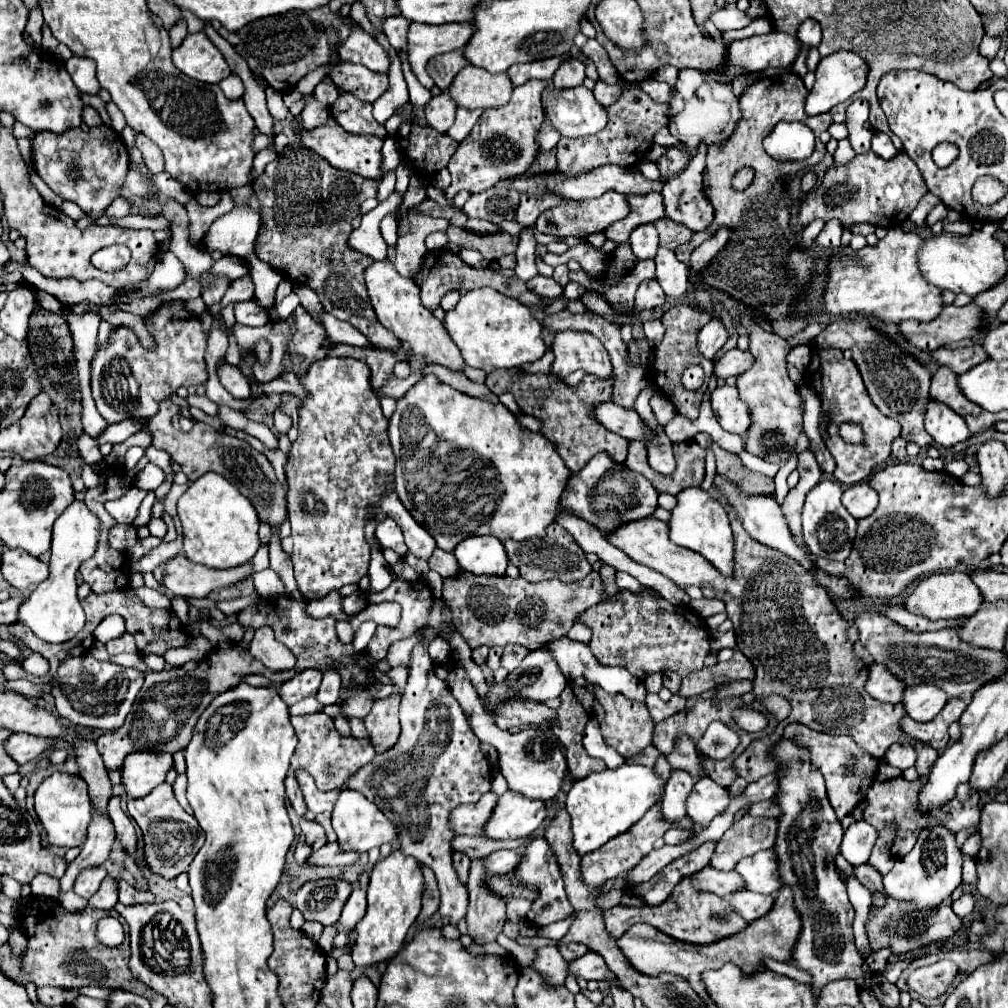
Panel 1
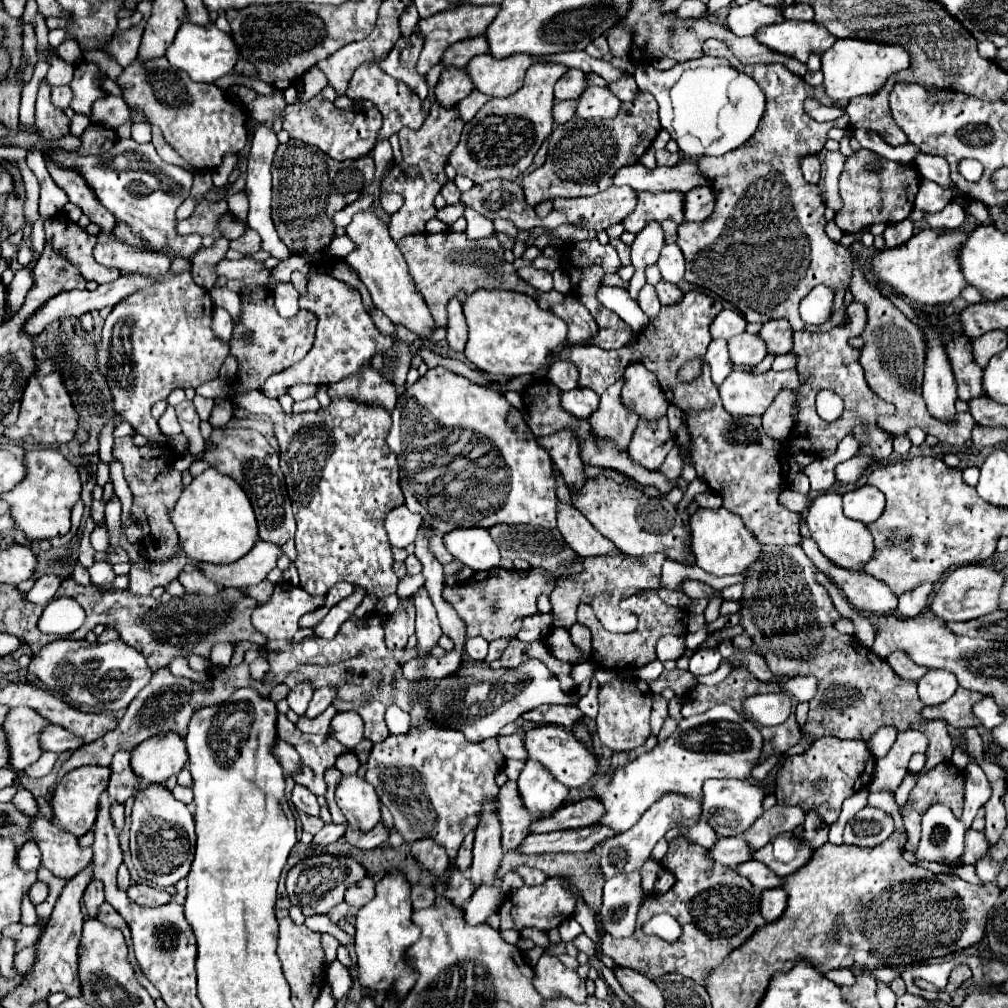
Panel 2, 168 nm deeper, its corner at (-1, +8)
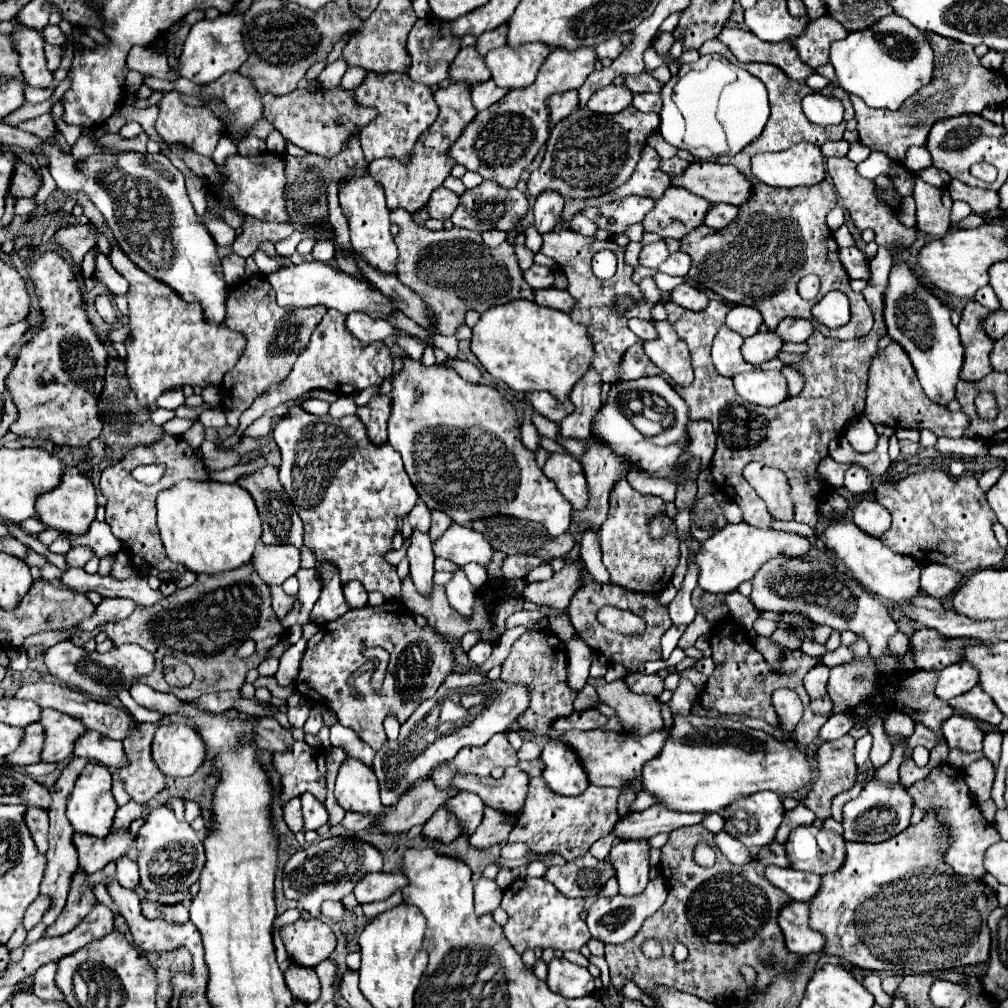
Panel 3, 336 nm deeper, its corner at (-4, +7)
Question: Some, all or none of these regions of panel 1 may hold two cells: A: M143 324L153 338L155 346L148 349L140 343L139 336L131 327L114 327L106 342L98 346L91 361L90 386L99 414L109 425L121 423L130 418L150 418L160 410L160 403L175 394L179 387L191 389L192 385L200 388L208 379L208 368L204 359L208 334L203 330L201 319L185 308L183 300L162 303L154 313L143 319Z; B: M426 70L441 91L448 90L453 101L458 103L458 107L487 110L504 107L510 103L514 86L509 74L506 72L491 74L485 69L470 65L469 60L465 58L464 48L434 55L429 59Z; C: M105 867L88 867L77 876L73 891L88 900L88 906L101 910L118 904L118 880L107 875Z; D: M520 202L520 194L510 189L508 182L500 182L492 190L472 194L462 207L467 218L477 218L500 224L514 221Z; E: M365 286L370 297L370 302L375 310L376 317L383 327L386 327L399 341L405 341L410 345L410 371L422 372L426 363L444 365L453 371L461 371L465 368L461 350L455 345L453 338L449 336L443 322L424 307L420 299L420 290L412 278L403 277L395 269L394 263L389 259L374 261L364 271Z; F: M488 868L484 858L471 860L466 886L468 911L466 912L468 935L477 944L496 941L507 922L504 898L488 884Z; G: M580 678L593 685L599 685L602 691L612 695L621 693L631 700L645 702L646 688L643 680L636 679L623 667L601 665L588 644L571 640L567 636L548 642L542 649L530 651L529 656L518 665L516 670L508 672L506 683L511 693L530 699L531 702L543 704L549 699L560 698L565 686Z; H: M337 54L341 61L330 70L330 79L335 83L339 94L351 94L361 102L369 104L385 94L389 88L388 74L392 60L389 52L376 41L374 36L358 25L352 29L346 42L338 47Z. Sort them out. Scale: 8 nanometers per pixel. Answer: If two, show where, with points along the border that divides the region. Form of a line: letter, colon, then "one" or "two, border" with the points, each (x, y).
A: one
B: two, border (469, 65), (467, 64), (454, 77), (447, 87), (448, 89)
C: two, border (106, 874), (100, 887), (88, 900)
D: one
E: one
F: one
G: two, border (546, 646), (558, 669), (569, 681)
H: two, border (341, 61), (359, 63), (375, 73), (382, 73), (387, 76)

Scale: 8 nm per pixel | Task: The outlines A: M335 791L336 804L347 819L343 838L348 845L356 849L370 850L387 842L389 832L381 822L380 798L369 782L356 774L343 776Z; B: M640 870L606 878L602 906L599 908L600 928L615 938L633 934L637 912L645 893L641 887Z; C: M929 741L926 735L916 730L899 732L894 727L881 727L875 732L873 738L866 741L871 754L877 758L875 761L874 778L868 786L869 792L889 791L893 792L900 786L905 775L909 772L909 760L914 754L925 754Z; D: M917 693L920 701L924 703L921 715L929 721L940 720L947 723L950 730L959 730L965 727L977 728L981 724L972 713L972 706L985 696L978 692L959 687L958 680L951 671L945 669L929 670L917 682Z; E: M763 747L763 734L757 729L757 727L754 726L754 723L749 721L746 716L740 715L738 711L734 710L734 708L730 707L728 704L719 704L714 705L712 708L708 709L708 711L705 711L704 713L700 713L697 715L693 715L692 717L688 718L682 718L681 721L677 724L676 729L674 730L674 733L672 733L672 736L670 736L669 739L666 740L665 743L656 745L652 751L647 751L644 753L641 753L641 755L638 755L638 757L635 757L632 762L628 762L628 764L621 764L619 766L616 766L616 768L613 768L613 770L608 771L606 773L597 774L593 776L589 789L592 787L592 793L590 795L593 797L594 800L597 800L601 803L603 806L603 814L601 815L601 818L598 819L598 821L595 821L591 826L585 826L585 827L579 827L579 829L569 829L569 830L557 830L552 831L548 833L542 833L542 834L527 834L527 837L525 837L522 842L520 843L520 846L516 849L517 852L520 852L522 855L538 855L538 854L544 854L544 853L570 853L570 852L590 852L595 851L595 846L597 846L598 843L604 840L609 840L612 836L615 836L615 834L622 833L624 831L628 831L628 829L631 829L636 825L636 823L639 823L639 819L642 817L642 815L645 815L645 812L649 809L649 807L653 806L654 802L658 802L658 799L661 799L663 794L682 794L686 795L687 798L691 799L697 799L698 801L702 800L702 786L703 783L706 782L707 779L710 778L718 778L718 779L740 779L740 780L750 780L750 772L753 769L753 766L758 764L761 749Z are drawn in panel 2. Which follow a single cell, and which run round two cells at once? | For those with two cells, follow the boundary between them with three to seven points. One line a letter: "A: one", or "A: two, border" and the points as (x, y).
A: two, border (380, 821), (369, 830), (347, 826)
B: one
C: two, border (899, 732), (887, 753), (877, 759)
D: two, border (958, 685), (955, 691), (943, 702), (937, 705), (925, 706)
E: two, border (590, 826), (607, 826), (615, 833)

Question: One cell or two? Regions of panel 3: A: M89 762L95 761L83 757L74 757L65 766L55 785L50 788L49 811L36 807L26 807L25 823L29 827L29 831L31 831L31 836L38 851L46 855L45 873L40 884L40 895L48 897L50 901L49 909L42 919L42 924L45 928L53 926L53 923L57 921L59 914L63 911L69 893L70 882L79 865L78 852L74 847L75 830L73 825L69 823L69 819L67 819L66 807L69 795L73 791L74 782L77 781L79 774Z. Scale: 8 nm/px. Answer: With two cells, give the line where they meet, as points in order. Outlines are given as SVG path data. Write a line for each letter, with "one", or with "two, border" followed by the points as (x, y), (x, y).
A: two, border (48, 811), (48, 849), (46, 854)

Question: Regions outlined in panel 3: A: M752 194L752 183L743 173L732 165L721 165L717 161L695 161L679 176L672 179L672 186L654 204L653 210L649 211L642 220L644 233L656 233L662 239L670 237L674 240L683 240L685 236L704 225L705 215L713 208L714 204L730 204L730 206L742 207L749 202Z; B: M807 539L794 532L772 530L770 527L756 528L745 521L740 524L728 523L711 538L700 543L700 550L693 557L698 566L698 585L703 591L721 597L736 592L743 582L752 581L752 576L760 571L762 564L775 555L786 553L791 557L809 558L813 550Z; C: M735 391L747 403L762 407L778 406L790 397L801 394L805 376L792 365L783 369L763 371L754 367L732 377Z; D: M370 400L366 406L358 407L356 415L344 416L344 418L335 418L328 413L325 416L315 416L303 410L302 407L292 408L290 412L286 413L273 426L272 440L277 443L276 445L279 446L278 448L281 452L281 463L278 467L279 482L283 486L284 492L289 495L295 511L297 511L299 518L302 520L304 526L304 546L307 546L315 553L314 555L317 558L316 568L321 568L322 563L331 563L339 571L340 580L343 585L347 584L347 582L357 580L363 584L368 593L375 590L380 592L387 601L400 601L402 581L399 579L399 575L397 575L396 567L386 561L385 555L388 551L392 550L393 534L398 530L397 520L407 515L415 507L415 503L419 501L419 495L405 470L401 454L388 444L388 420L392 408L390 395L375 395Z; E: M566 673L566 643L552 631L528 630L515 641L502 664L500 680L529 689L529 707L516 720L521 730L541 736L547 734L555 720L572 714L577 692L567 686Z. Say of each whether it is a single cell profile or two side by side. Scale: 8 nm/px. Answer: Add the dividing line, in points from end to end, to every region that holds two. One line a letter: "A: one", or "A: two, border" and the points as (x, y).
A: two, border (672, 186), (685, 187), (713, 204)
B: one
C: two, border (779, 371), (787, 381), (787, 389), (790, 396)
D: two, border (356, 415), (372, 443), (387, 443)
E: one

